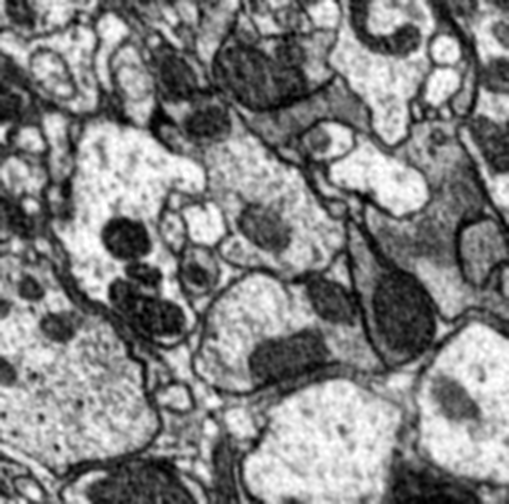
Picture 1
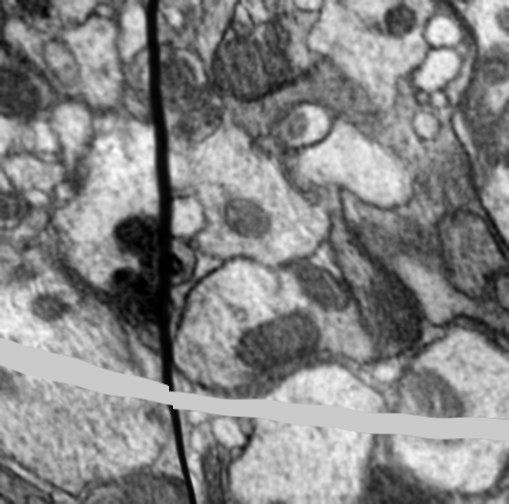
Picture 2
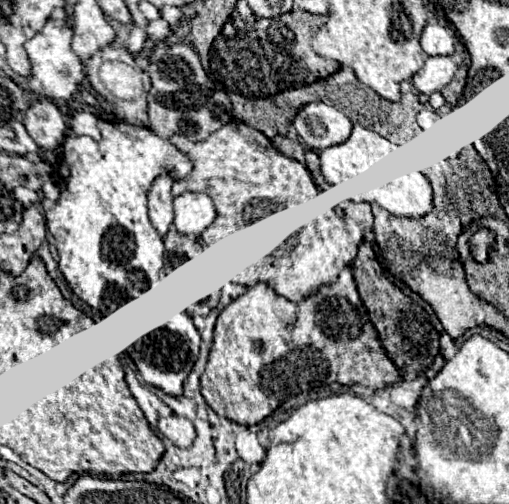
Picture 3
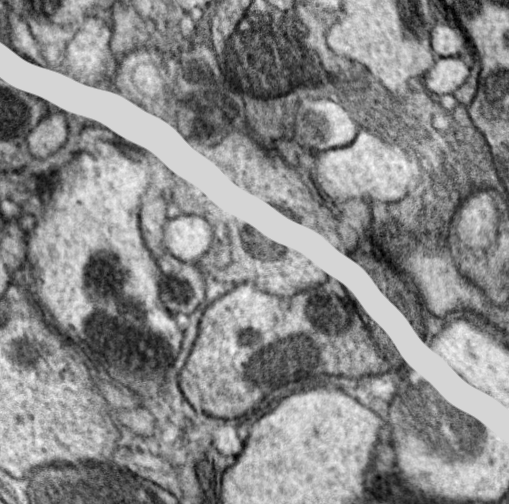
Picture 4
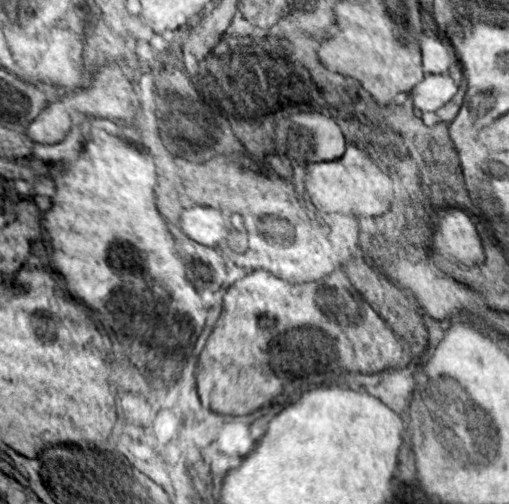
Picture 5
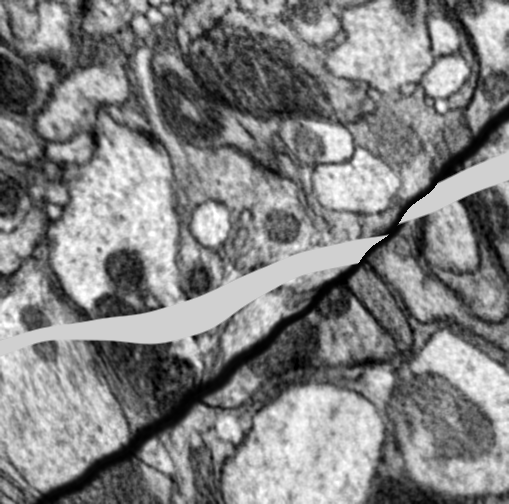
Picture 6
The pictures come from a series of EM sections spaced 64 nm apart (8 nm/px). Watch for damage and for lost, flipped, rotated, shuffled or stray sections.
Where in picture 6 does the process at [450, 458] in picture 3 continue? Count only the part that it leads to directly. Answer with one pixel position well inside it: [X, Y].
[466, 421]

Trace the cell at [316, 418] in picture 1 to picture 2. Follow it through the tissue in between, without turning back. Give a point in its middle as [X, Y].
[306, 464]

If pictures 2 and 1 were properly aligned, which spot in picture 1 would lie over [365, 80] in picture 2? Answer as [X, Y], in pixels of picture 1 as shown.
[379, 99]

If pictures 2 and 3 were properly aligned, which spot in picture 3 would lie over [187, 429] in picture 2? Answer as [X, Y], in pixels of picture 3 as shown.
[212, 445]

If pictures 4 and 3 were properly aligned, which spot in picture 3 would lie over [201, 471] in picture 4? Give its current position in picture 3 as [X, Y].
[228, 480]

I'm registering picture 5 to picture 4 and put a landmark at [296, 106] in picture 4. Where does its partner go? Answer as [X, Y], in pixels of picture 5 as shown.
[287, 121]

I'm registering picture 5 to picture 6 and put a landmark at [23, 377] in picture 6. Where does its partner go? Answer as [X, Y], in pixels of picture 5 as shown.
[16, 358]

